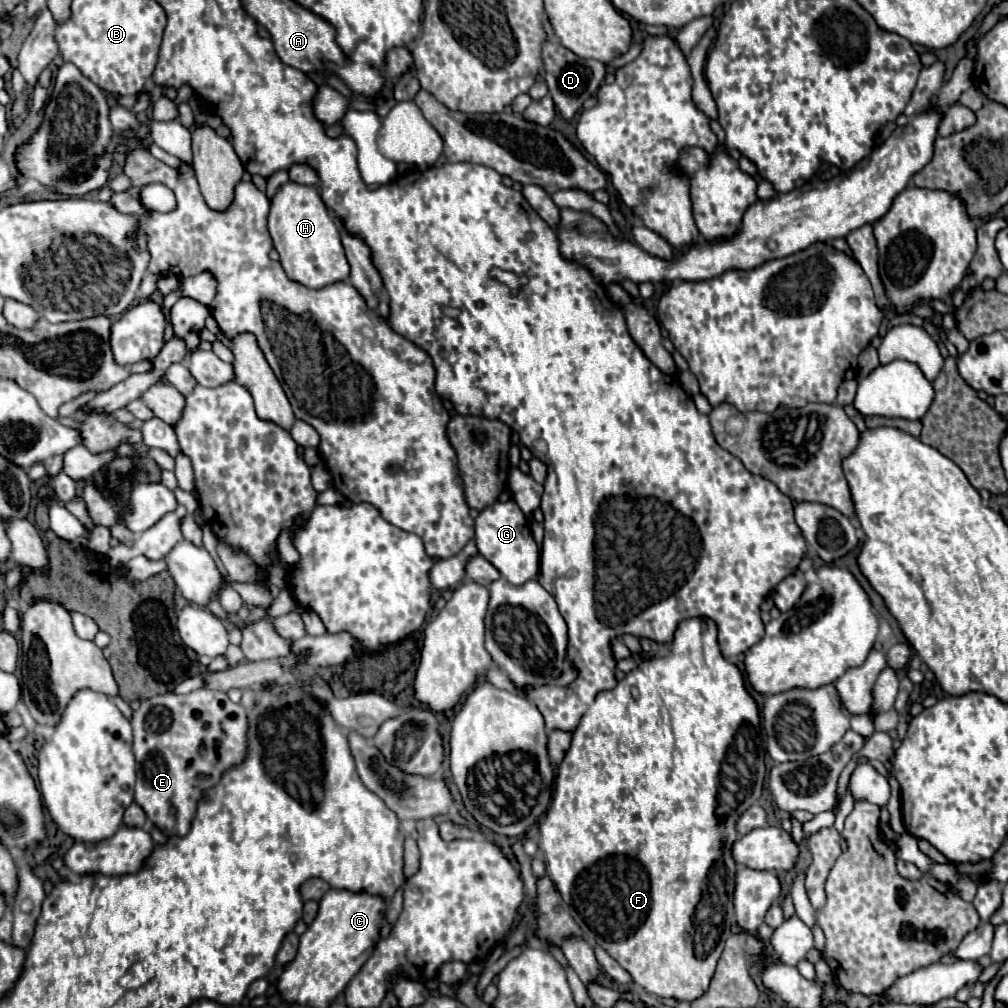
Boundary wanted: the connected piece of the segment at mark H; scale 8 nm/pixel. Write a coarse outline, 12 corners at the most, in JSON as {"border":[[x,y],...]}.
{"border":[[290,180],[268,232],[308,288],[348,278],[338,226],[314,186]]}

